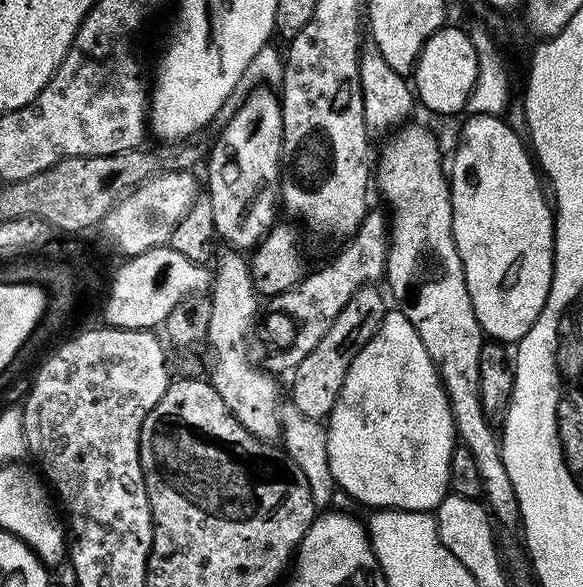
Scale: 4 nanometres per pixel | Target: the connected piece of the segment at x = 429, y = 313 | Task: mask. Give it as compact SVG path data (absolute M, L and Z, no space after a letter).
M394 133L389 136L385 140L387 141L386 144L382 147L382 152L377 152L376 155L376 191L378 187L378 191L380 194L386 198L386 203L390 206L390 211L388 210L388 246L386 249L386 274L384 276L385 282L390 282L390 291L389 294L392 296L394 294L394 299L396 302L397 310L400 310L404 313L404 317L408 317L408 321L412 321L412 325L416 329L416 333L420 333L420 341L424 341L424 349L428 349L428 353L432 357L432 361L434 362L434 367L438 370L438 377L442 381L442 387L446 390L446 396L448 397L448 401L450 402L450 408L452 409L452 417L454 418L454 430L456 432L457 438L460 440L461 446L466 447L472 453L472 457L476 457L476 469L480 469L480 481L482 482L482 499L484 500L484 504L486 510L492 516L493 522L495 524L499 523L510 523L510 522L517 522L518 518L518 502L516 501L516 493L514 492L514 486L512 485L512 481L508 481L508 469L504 469L504 461L502 460L502 449L500 446L500 439L499 436L496 434L495 428L491 427L490 422L486 420L484 417L484 413L482 412L482 406L480 405L480 349L482 348L482 344L484 342L484 336L482 333L482 326L478 324L476 321L476 313L472 309L472 297L468 293L468 285L464 281L464 265L460 261L460 253L456 249L456 237L454 236L454 230L452 229L452 201L450 200L450 181L448 178L448 171L447 168L444 166L442 167L442 151L438 148L438 139L434 135L398 135L402 133Z

